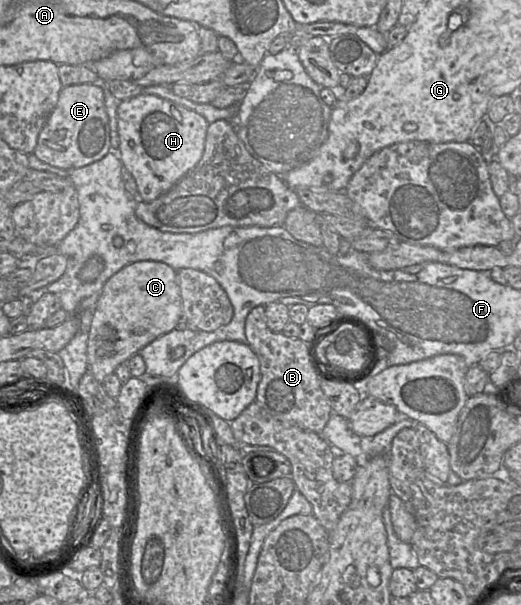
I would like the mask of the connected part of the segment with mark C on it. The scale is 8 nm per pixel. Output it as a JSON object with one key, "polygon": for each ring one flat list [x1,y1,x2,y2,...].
{"polygon":[[139,261,114,274,96,303,87,340,88,370,99,383,142,348,176,329,182,316,177,271,163,262]]}

